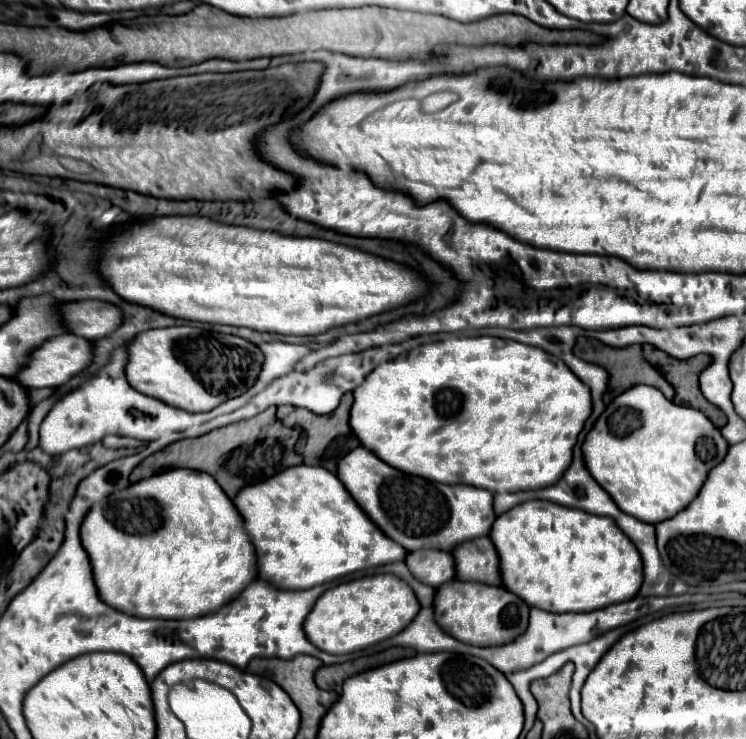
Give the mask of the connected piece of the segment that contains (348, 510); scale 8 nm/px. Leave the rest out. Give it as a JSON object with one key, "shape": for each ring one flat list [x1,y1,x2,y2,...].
{"shape":[[292,466,284,472,260,482,246,486,234,498,236,508,240,510,246,528,250,532,252,544,258,554,258,578,264,578,276,588,284,590,308,590,318,584,328,584,332,580,344,578,358,570,378,568,384,564,394,564,406,558,408,550,398,546,388,538,358,506,358,502,348,494,346,486,338,476,320,466]]}

